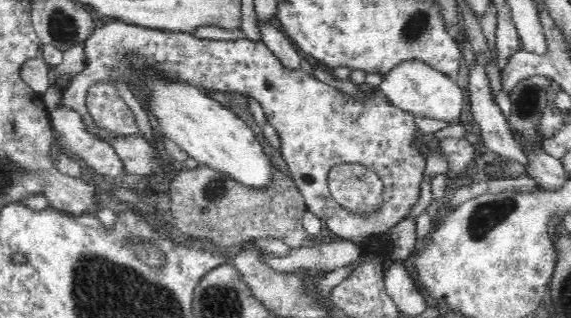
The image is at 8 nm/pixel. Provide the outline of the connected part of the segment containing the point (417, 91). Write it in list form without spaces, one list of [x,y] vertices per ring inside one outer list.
[[[405,60],[384,75],[378,90],[397,108],[405,109],[414,117],[435,118],[449,123],[460,121],[463,110],[463,92],[456,80],[423,60]]]

